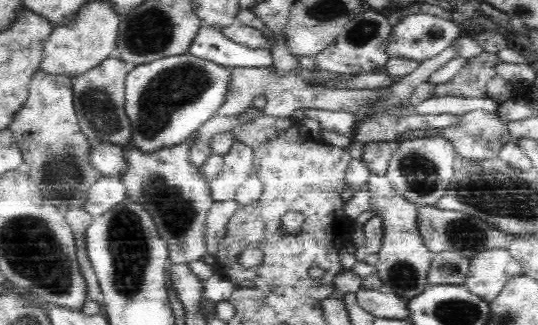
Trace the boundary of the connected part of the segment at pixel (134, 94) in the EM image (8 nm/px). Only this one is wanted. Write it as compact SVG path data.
M189 52L132 67L125 91L125 110L133 128L129 147L150 155L185 143L217 115L228 99L234 76L234 67Z

